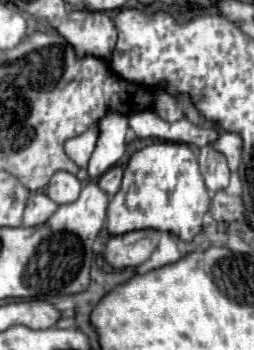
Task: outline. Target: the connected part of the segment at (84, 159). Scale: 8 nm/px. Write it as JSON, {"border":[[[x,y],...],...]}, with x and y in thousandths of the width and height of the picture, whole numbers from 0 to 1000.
{"border":[[[362,354],[331,383],[315,389],[291,389],[276,400],[260,400],[252,411],[252,429],[260,429],[260,446],[299,463],[315,480],[339,480],[346,474],[346,457],[378,423],[378,400],[394,389],[394,371],[386,371],[386,354]]]}

